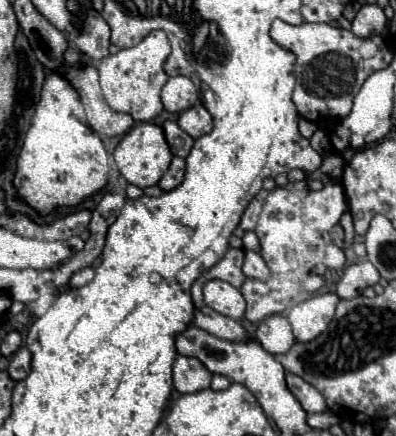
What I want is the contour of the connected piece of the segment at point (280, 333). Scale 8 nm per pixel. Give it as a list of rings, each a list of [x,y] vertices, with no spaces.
[[[280,314],[264,318],[258,324],[254,336],[256,340],[260,340],[264,350],[268,350],[270,354],[284,354],[296,342],[290,322]]]

